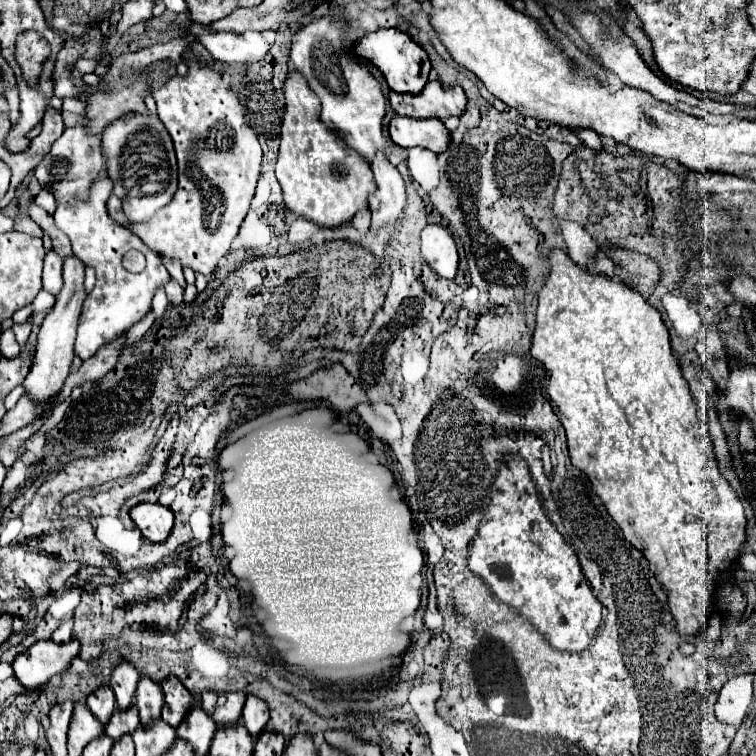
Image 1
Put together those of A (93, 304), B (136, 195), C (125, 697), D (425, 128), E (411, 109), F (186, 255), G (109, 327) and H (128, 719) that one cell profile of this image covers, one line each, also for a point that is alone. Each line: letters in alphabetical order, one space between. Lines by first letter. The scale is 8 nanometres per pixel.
A G
B
C
D
E
F
H

